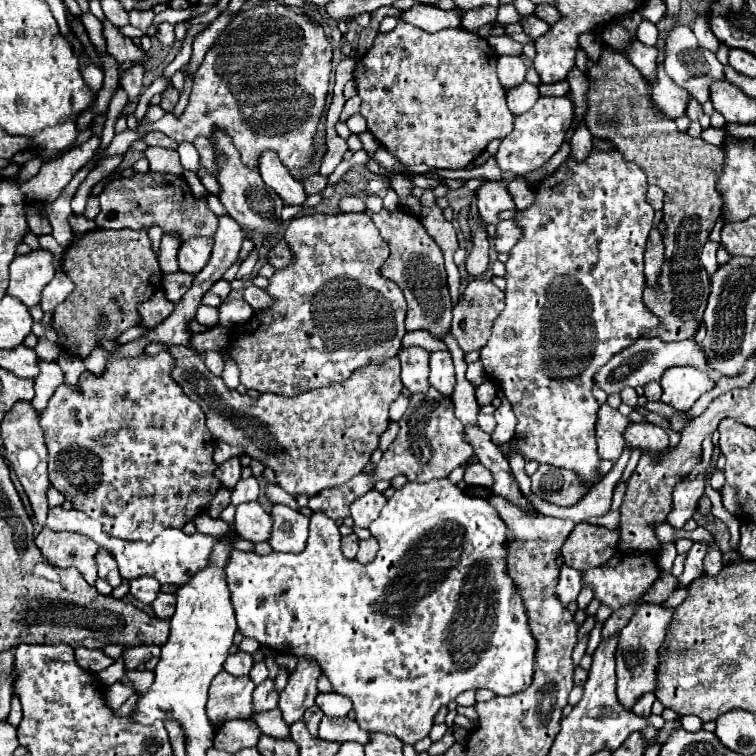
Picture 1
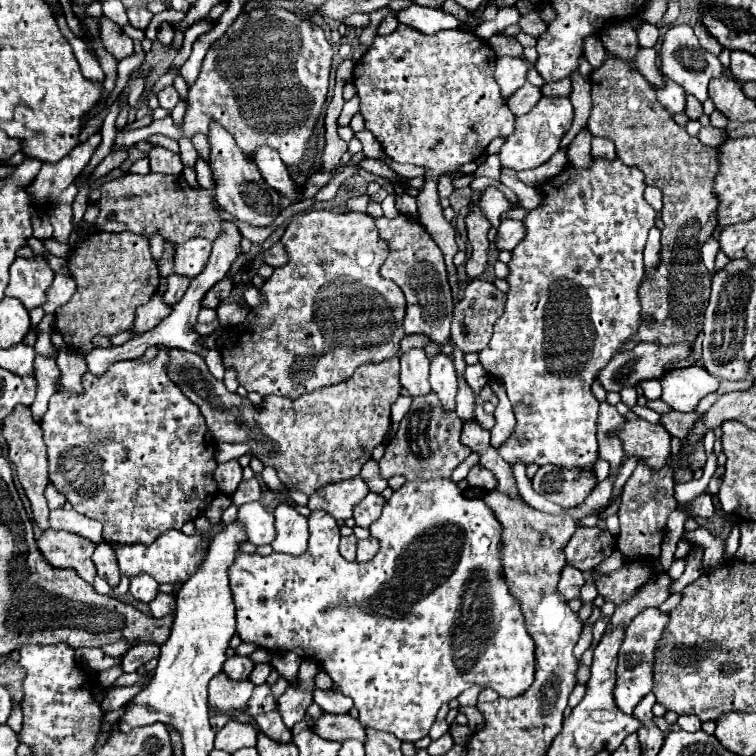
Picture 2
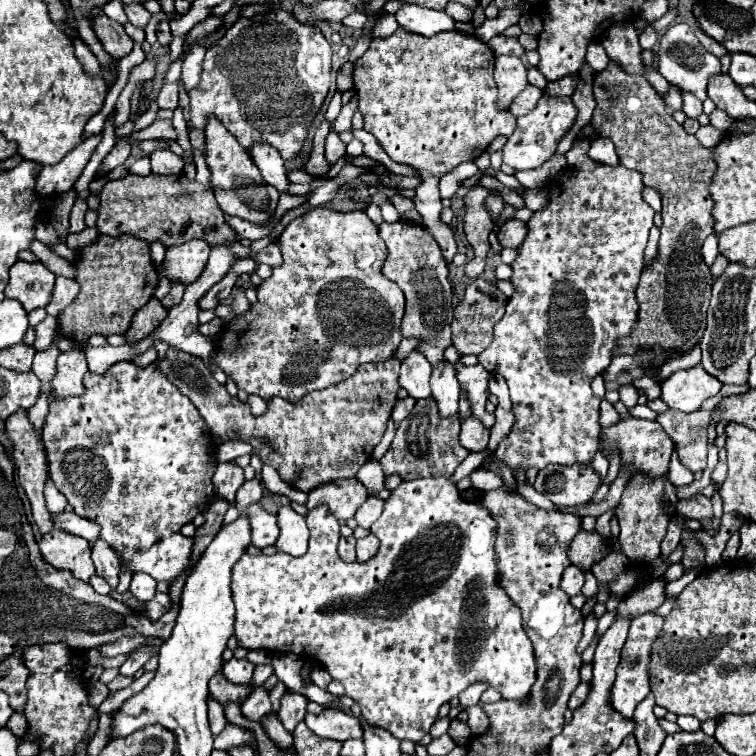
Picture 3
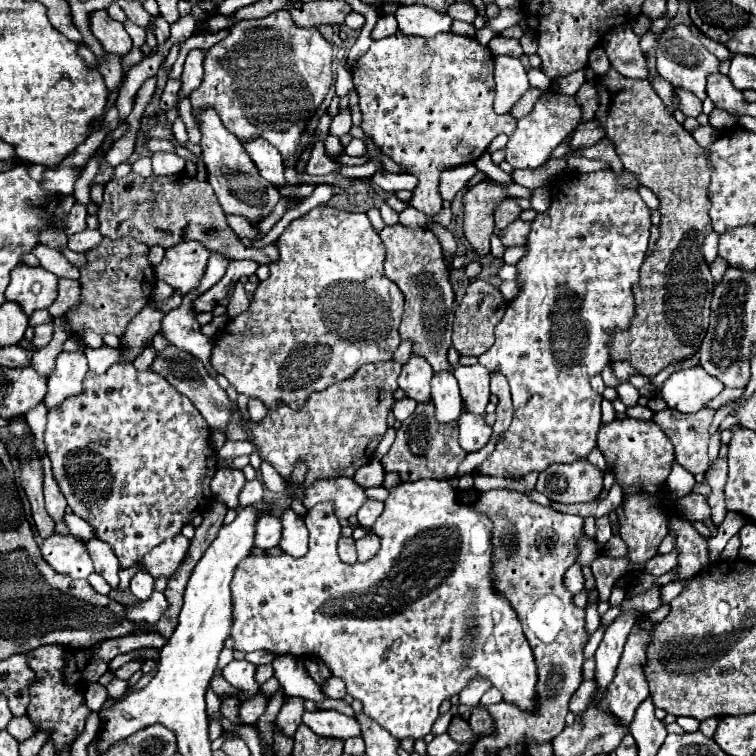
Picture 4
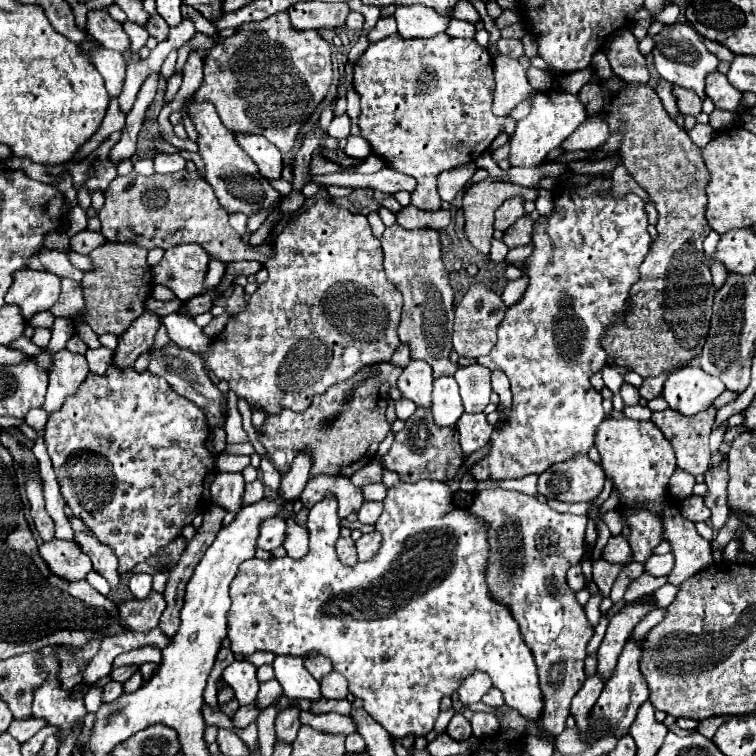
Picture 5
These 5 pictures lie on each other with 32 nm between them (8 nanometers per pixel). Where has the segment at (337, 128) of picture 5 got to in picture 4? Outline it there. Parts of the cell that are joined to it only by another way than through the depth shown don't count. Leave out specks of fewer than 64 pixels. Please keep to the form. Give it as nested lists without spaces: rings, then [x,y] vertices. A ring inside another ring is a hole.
[[[346,108],[346,110],[342,110],[342,112],[332,120],[332,124],[330,124],[330,134],[336,136],[336,138],[342,138],[344,134],[350,132],[350,128],[352,128],[352,120],[350,120],[350,112],[348,112],[348,108]]]

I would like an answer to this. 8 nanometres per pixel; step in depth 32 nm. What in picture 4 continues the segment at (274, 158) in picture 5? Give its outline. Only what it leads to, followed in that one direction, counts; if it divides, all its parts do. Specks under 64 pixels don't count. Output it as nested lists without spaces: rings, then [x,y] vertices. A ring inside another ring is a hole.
[[[252,138],[248,142],[242,142],[244,150],[248,152],[250,158],[254,158],[254,164],[258,166],[260,174],[270,182],[270,184],[282,184],[284,182],[284,160],[280,152],[264,142],[262,138]]]

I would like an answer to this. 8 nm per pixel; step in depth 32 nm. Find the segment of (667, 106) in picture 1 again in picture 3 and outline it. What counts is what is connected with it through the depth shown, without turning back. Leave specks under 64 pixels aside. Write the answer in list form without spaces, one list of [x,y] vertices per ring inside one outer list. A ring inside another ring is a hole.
[[[672,86],[670,88],[670,92],[664,96],[664,102],[668,104],[668,108],[670,110],[680,110],[680,106],[682,106],[682,96],[680,96],[680,88],[676,88],[676,86]]]

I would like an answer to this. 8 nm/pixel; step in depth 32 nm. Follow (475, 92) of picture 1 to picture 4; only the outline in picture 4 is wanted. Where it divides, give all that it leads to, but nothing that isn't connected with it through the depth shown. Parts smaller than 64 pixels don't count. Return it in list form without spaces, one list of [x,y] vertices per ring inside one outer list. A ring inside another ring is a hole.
[[[400,32],[374,40],[364,56],[352,68],[354,88],[360,96],[360,110],[362,110],[362,124],[360,128],[372,142],[378,146],[382,154],[392,158],[402,172],[414,174],[418,178],[418,186],[412,192],[410,204],[434,216],[442,208],[442,198],[438,194],[438,176],[444,170],[456,168],[460,164],[476,162],[490,142],[498,134],[508,134],[516,130],[516,118],[510,114],[498,116],[492,108],[494,102],[494,56],[492,52],[478,44],[476,38],[456,36],[450,32],[436,34],[432,38],[418,38],[418,36],[402,36]],[[430,224],[428,228],[430,228],[432,232],[436,232],[440,244],[442,244],[444,254],[454,254],[454,252],[456,252],[456,242],[454,242],[454,236],[448,232],[448,228],[442,228],[442,226],[436,226],[436,224]]]

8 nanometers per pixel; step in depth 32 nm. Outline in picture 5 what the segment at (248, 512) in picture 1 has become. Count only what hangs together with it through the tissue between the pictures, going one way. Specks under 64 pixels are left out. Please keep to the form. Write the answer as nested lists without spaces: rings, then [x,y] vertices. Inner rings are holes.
[[[284,516],[270,518],[260,526],[258,548],[272,552],[284,544],[284,536],[286,536],[286,518]]]

